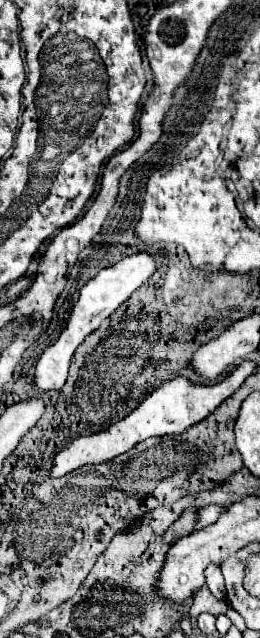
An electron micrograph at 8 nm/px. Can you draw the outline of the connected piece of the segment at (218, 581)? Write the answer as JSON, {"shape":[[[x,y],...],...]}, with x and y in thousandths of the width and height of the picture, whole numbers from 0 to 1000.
{"shape":[[[812,884],[812,887],[788,893],[788,915],[796,915],[796,922],[804,922],[838,939],[858,940],[869,937],[862,906],[835,884]]]}

